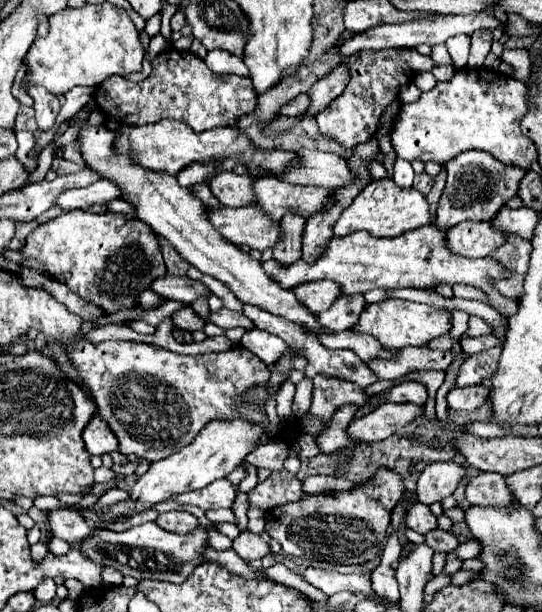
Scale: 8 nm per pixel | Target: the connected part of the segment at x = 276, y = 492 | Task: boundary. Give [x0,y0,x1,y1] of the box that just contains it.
[249,471,309,511]

